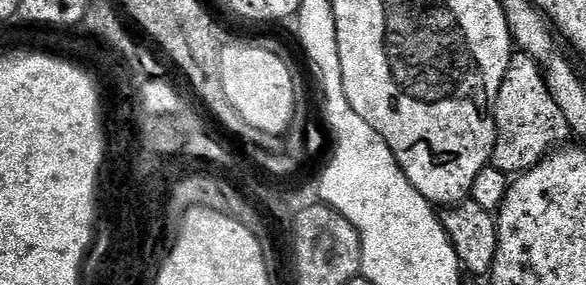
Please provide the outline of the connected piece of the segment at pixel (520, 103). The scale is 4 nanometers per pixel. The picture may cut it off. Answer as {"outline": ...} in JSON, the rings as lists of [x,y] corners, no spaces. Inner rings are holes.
{"outline":[[[525,54],[515,55],[511,59],[497,88],[498,96],[496,92],[492,104],[496,129],[492,164],[504,173],[521,174],[541,162],[551,150],[557,149],[565,141],[562,139],[568,133],[568,117],[550,97],[550,88],[546,85],[541,67]]]}

